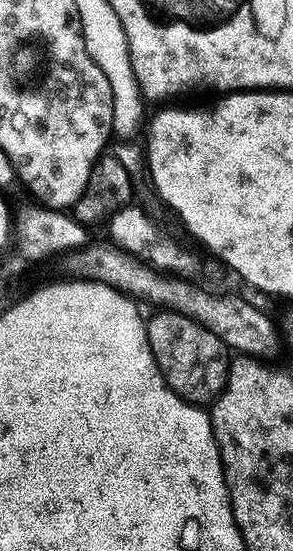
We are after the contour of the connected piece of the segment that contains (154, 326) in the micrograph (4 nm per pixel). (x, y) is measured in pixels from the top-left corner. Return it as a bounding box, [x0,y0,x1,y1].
[145,309,227,405]

